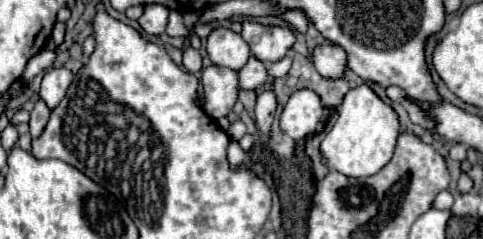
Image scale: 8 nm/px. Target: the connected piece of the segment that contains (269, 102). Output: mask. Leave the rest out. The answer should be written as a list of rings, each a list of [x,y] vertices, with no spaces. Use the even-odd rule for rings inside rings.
[[[263,91],[257,97],[257,105],[255,105],[255,121],[259,125],[259,129],[263,133],[269,133],[269,127],[273,123],[273,113],[277,107],[277,97],[273,91]]]

